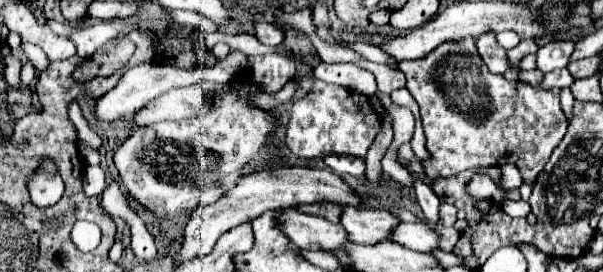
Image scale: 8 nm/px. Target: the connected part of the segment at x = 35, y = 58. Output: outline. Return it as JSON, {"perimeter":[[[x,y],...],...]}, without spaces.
{"perimeter":[[[25,42],[25,44],[21,44],[21,50],[27,54],[27,60],[35,66],[35,70],[37,70],[39,74],[49,66],[49,58],[45,56],[45,52],[43,52],[37,44]]]}

